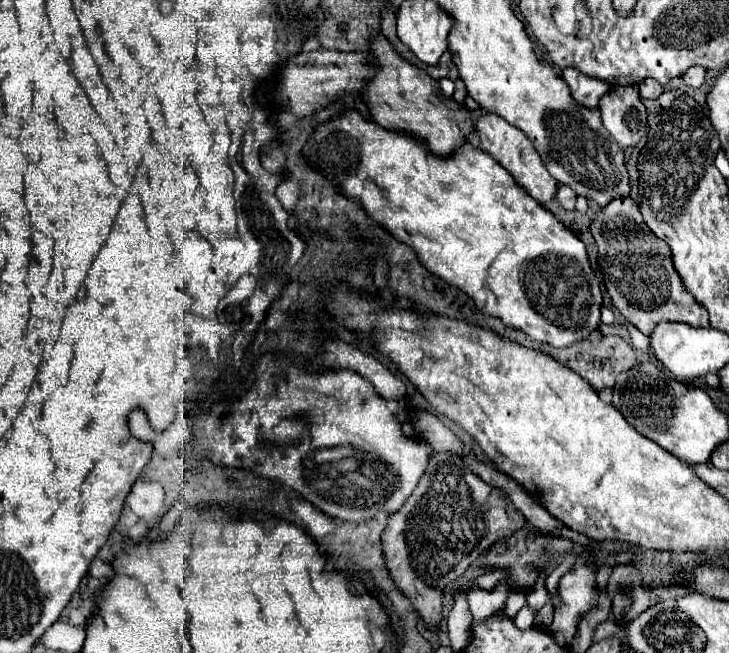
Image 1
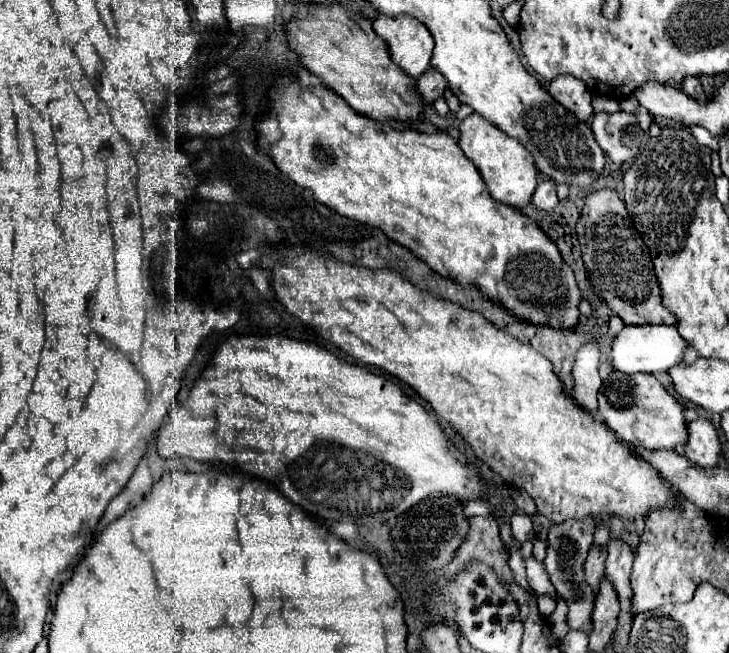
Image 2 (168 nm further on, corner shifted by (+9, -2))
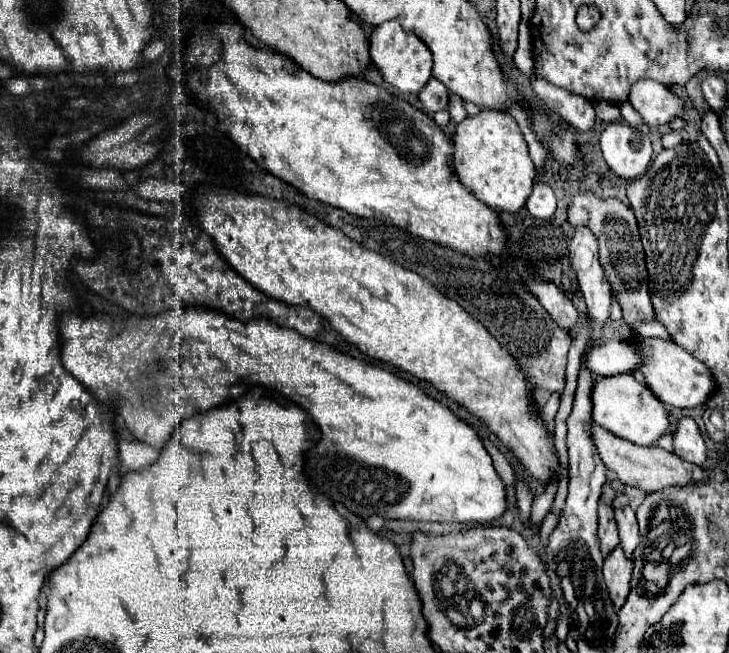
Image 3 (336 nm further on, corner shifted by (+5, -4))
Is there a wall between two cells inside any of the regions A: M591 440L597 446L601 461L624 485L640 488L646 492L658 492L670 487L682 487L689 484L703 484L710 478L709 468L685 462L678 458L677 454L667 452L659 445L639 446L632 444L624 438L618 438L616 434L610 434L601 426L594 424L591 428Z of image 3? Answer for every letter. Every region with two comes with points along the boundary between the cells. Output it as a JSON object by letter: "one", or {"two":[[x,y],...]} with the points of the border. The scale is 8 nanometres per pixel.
{"A":"one"}

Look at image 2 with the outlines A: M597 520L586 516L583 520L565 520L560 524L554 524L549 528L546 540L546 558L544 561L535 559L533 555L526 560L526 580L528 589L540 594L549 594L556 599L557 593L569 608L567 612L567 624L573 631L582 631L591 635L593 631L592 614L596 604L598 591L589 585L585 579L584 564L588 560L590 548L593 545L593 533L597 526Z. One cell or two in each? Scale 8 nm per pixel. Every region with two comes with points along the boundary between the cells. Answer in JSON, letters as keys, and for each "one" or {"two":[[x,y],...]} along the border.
{"A":{"two":[[544,561],[543,565],[550,582],[558,592]]}}

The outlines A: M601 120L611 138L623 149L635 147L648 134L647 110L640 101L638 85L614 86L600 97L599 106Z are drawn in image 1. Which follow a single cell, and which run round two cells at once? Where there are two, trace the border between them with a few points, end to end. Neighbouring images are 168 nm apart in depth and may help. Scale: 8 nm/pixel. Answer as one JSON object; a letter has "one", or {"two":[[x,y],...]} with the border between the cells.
{"A":"one"}

